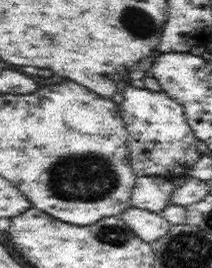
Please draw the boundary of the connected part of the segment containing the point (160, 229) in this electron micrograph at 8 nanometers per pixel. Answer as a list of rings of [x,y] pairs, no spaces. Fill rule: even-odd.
[[[132,206],[122,213],[122,219],[142,240],[149,243],[164,236],[171,227],[168,219],[161,213]]]

